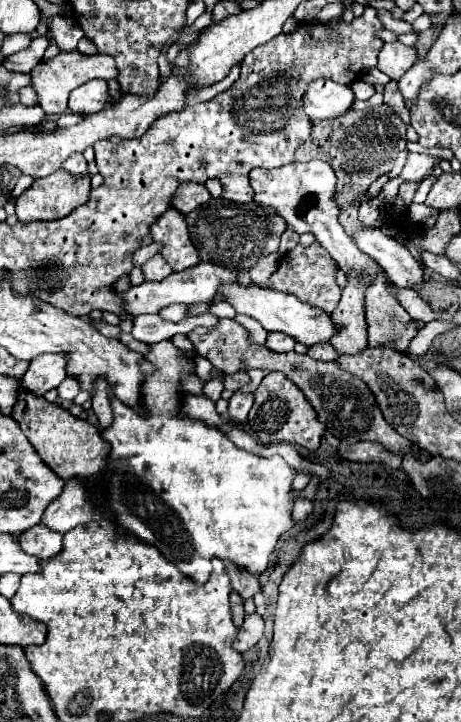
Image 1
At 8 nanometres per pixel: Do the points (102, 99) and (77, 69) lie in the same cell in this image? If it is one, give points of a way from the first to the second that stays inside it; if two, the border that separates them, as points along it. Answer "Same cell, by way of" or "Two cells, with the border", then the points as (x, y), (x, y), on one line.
Two cells, with the border (68, 111), (70, 93), (76, 87), (81, 87), (83, 84), (97, 78), (105, 79), (108, 82)

